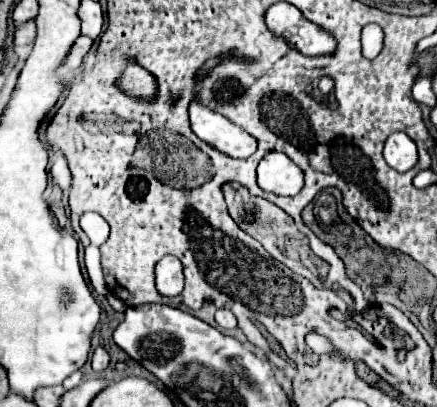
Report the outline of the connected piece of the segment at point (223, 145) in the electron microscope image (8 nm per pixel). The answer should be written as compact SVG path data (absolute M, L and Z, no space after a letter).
M194 96L188 110L192 132L216 152L232 158L246 159L256 151L257 142L253 136L240 126L232 124L228 118L212 112L198 100L198 96Z

